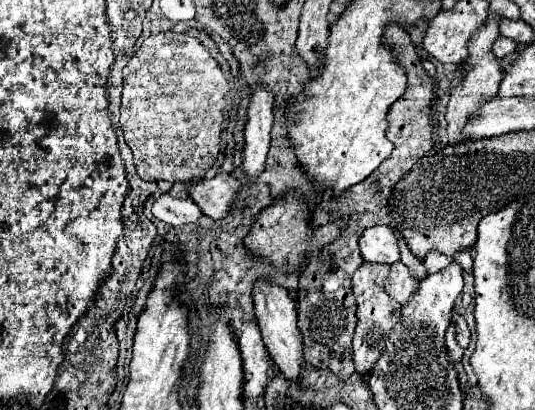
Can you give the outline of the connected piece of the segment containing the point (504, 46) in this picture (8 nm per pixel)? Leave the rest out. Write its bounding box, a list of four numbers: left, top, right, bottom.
[493,37,517,59]

